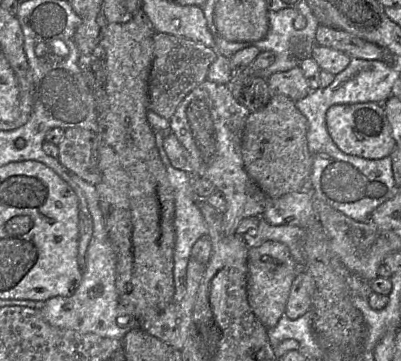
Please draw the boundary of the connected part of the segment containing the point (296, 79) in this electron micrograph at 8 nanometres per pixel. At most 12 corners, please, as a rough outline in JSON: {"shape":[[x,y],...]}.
{"shape":[[299,66],[273,73],[272,95],[293,101],[310,92]]}

